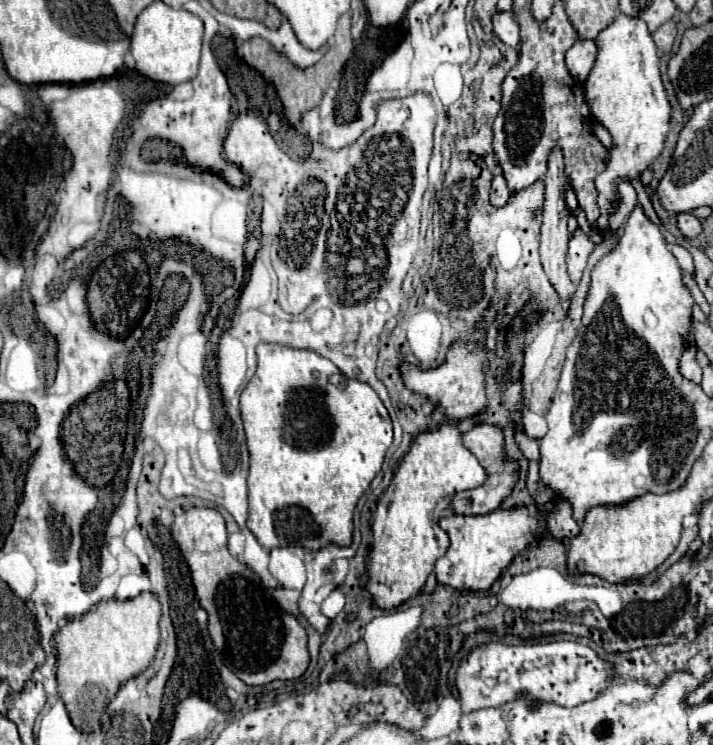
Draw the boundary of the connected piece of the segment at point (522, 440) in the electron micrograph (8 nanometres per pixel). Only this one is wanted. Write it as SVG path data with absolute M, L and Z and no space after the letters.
M520 431L515 432L515 440L520 450L529 461L540 461L539 441L529 438Z

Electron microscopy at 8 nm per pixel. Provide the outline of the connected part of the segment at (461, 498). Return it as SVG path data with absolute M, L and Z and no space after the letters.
M478 424L476 428L472 428L470 432L464 434L464 446L482 462L482 466L486 468L488 472L488 480L474 488L474 490L466 490L466 492L460 492L454 496L454 512L456 514L490 514L494 510L500 508L500 504L510 496L516 480L518 480L518 472L520 472L520 466L518 462L514 460L508 460L506 458L506 452L504 452L504 432L502 428L498 426L492 426L492 424Z

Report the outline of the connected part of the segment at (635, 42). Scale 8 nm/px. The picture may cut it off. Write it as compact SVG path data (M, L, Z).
M618 14L616 20L600 32L596 42L598 56L586 80L584 94L592 116L608 128L614 144L608 150L610 156L604 172L596 176L600 216L594 220L592 230L602 238L608 238L612 236L608 228L608 216L616 212L620 204L618 184L640 178L642 172L648 170L652 162L662 154L664 140L670 130L672 108L662 86L658 52L650 50L654 46L652 36L640 18Z

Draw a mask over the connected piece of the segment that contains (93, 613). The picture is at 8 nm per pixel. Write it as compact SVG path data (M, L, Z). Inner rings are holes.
M148 592L148 594L140 594L132 600L114 600L112 598L112 600L100 602L90 612L86 612L82 618L70 620L58 630L58 634L56 634L58 696L64 702L70 718L72 718L72 724L74 724L74 716L76 716L76 720L80 720L80 716L84 716L88 720L88 718L92 718L92 712L96 716L96 708L98 710L104 708L102 712L98 712L98 718L103 718L108 702L112 702L118 688L124 682L128 682L130 678L136 678L138 674L142 674L154 662L158 640L160 640L158 620L160 620L160 602L154 594ZM80 698L84 698L86 702L80 704ZM92 698L98 702L90 704L88 700L92 700Z

